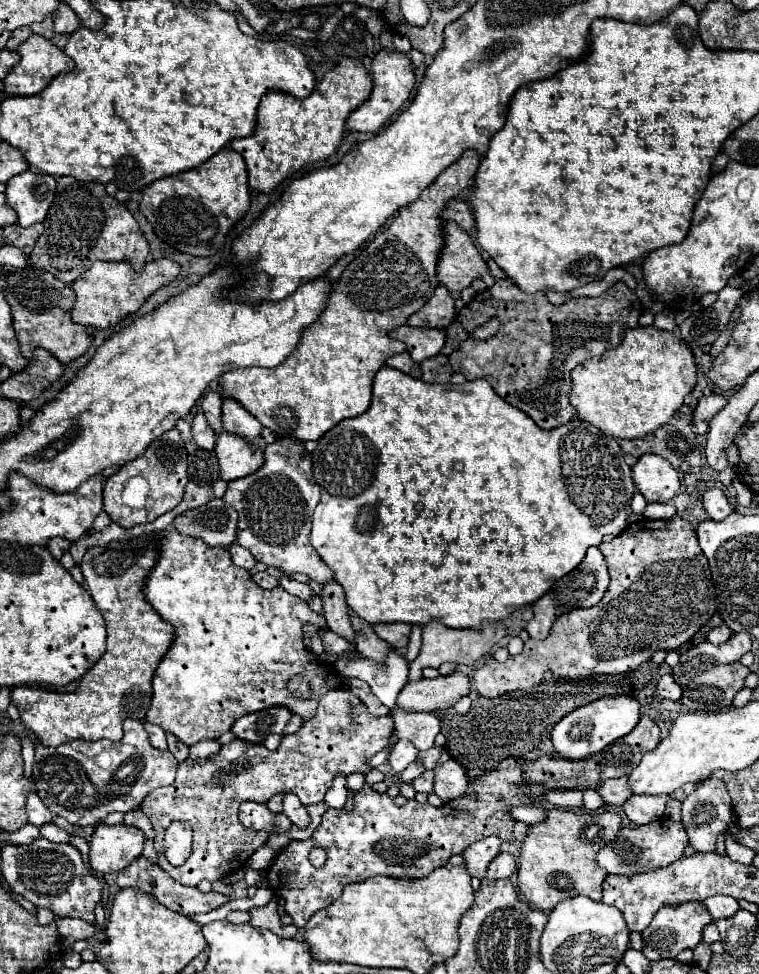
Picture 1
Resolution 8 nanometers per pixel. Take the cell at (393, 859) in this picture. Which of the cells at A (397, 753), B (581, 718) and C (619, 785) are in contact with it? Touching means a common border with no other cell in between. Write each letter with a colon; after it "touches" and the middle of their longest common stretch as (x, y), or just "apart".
A: apart
B: touches (599, 751)
C: touches (610, 777)

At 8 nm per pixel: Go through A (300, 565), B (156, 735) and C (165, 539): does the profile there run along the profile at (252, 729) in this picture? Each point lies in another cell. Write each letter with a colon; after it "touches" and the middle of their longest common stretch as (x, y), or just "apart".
A: apart
B: apart
C: touches (263, 709)

